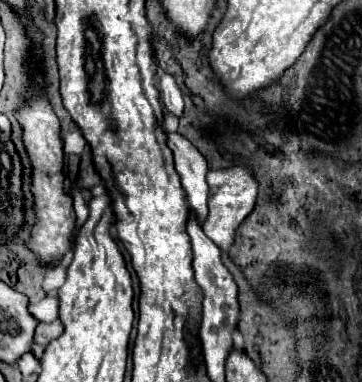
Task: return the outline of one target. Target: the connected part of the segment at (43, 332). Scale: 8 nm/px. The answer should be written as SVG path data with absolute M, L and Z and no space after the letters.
M53 320L53 322L39 322L37 324L37 330L35 330L35 344L37 344L37 350L41 350L43 346L47 346L51 340L59 338L63 332L63 324L61 320Z

